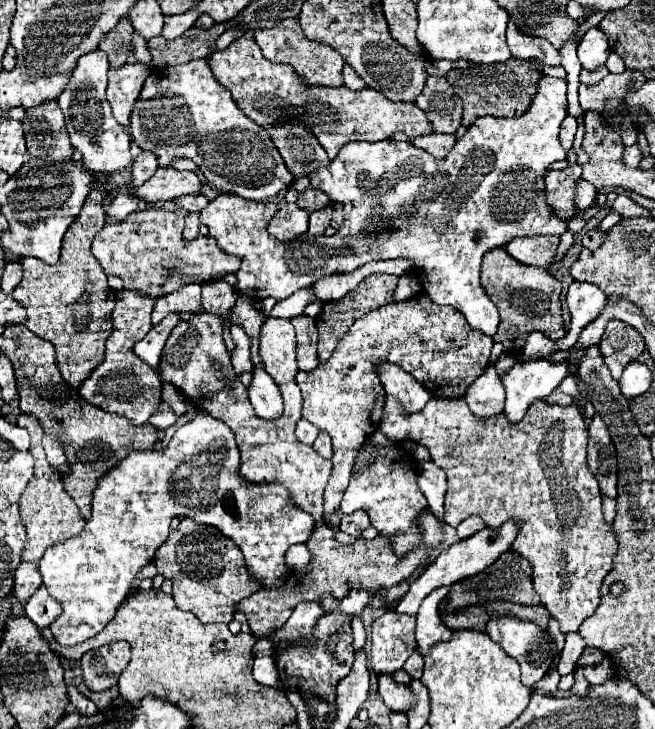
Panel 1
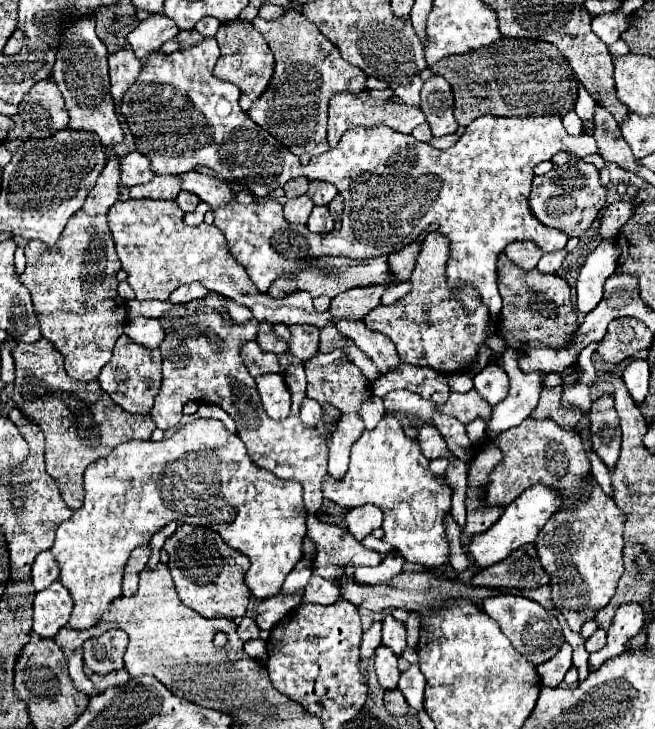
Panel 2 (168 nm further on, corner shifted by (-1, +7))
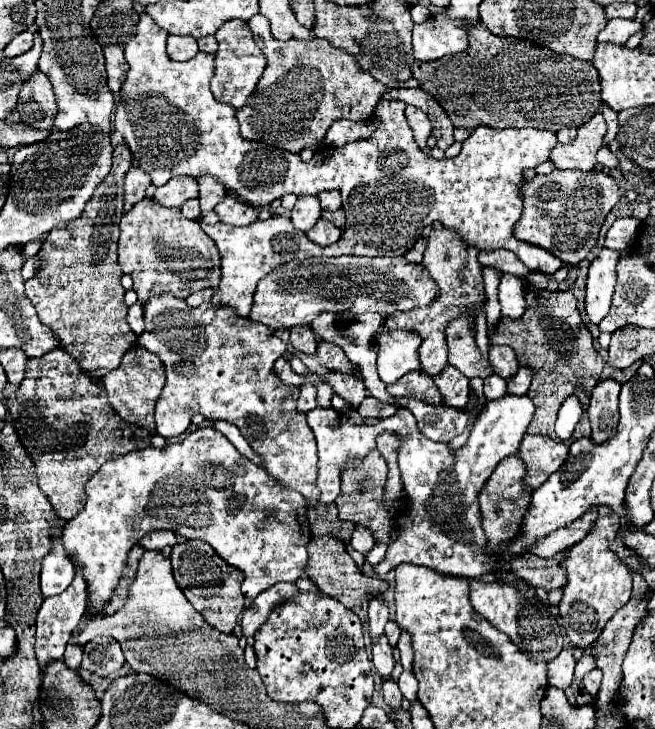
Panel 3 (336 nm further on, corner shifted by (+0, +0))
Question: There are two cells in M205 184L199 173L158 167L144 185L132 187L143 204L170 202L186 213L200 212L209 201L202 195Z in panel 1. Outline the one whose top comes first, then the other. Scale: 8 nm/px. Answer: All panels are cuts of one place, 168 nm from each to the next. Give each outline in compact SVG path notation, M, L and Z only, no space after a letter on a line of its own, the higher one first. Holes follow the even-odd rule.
M158 167L144 185L132 187L143 204L158 202L173 203L174 199L202 194L205 184L199 173L178 171L173 167Z
M196 195L196 196L184 196L178 199L174 199L173 205L178 207L186 213L191 212L200 212L204 207L207 206L209 201L205 195Z

